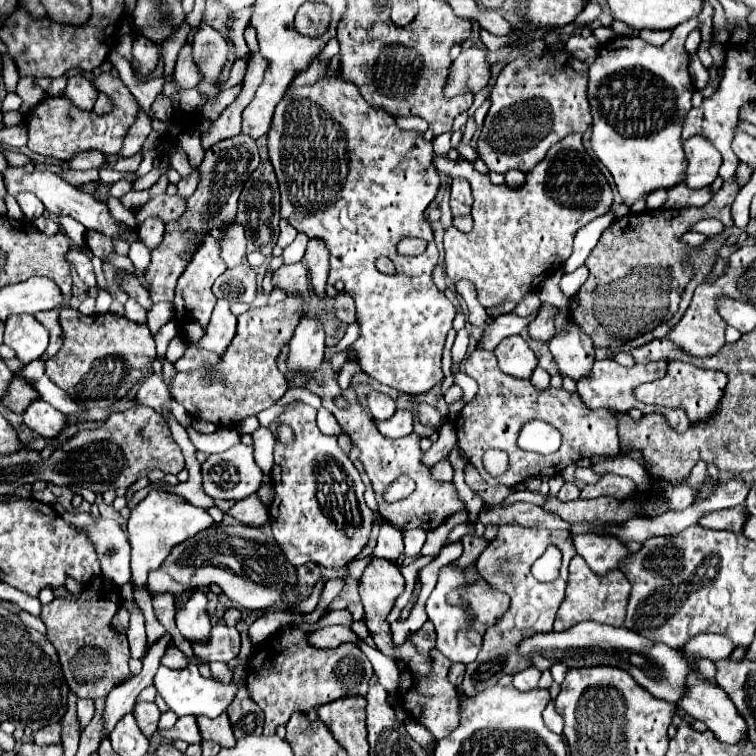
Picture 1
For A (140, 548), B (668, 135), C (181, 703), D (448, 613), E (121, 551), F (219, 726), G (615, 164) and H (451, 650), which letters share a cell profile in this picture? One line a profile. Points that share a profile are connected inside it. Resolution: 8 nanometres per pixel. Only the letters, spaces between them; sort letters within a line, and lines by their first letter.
A
B G
C
D H
E
F

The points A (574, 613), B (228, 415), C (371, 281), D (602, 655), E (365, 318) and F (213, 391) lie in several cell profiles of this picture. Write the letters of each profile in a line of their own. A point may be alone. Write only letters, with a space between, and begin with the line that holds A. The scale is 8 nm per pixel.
A
B F
C E
D

